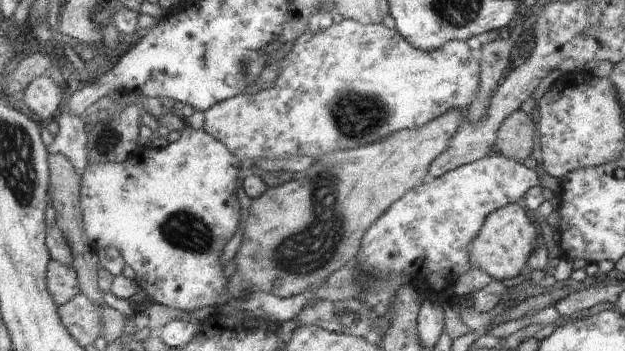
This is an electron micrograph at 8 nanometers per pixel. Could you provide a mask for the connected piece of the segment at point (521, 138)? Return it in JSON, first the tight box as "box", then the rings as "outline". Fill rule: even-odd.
{"box":[496,109,533,162],"outline":[[[520,109],[513,111],[504,120],[496,142],[496,151],[517,162],[531,154],[533,146],[533,122]]]}

